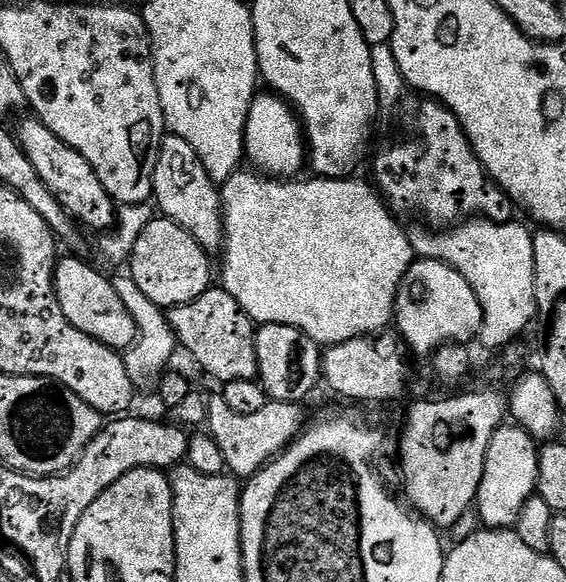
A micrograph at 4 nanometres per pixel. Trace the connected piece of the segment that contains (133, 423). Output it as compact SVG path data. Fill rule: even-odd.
M121 416L110 421L113 422L110 426L109 423L102 425L95 440L87 444L84 454L73 467L73 487L78 486L79 494L74 495L70 506L71 517L81 516L104 490L111 488L119 476L127 476L127 472L139 468L165 472L182 465L188 459L190 435L180 425L129 417Z

